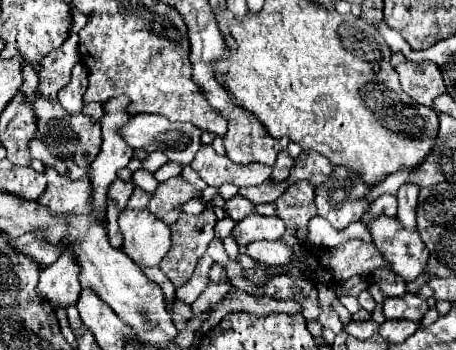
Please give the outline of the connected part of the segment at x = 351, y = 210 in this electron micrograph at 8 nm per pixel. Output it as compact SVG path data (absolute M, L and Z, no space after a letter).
M334 167L330 179L316 187L316 209L318 215L328 219L336 229L346 229L350 223L360 221L370 209L368 195L372 185L364 183L360 175L354 175L346 167Z

